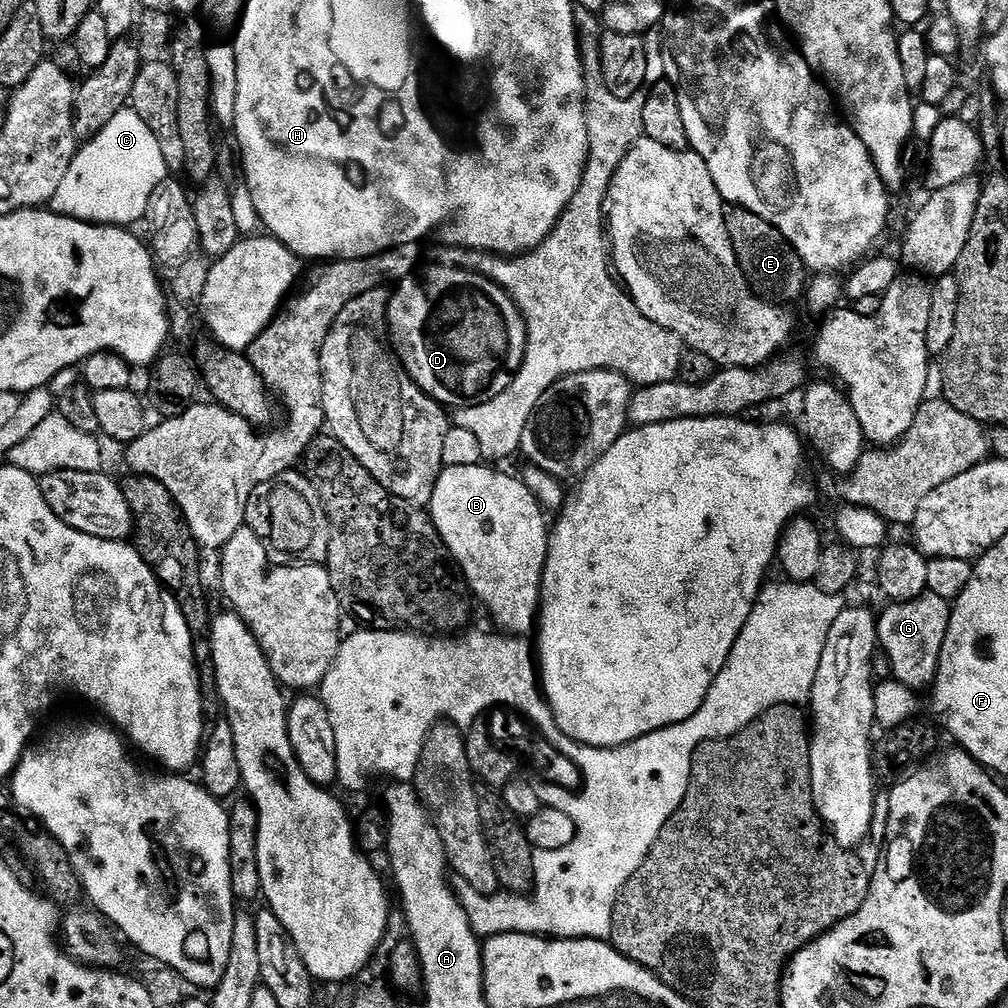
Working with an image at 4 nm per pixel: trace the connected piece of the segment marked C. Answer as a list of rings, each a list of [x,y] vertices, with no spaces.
[[[132,108],[118,111],[104,124],[61,176],[48,208],[57,216],[73,217],[88,223],[134,226],[132,224],[144,220],[150,194],[161,181],[169,177],[170,169],[164,158],[163,143],[148,121]]]

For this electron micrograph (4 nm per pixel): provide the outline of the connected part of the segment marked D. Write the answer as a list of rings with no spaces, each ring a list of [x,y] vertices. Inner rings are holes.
[[[432,266],[428,277],[420,275],[399,281],[388,304],[395,355],[398,360],[400,355],[403,371],[437,404],[471,405],[491,386],[508,359],[521,359],[528,342],[524,320],[507,292],[478,272]]]

